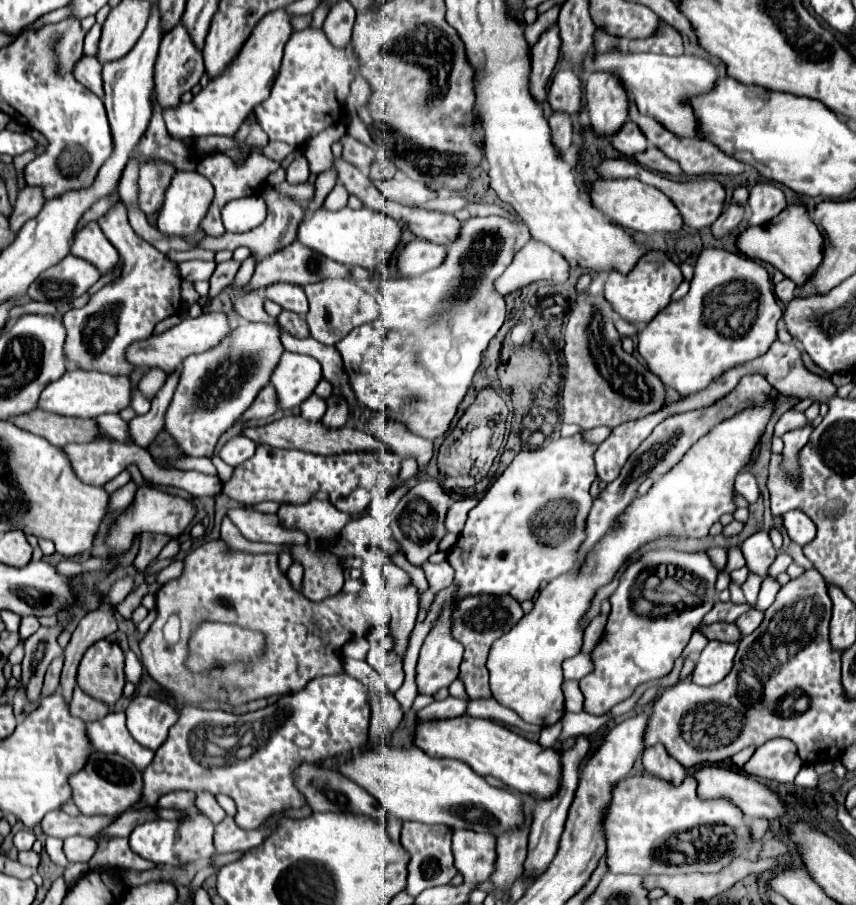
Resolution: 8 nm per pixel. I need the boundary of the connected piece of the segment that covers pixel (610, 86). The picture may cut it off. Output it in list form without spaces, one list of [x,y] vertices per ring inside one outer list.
[[[594,72],[586,78],[586,110],[590,124],[602,132],[612,134],[628,118],[628,96],[622,82],[612,72]]]

